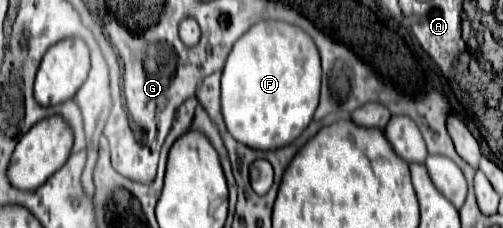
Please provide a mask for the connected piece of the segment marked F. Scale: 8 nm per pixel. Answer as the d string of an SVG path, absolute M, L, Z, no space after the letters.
M262 20L254 24L228 54L222 74L222 114L228 132L256 150L274 150L296 140L310 124L320 96L320 56L314 40L298 26L280 20Z

